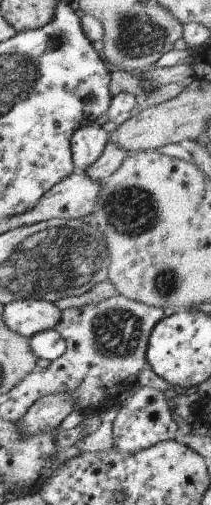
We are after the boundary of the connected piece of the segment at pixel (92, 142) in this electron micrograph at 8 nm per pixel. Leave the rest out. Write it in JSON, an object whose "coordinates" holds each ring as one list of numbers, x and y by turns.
{"coordinates":[[101,123,86,124,72,133,70,149,76,171,85,172,103,154,108,137]]}

